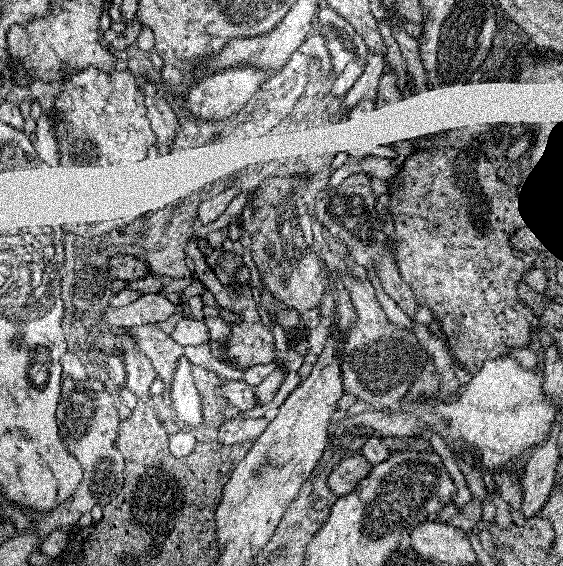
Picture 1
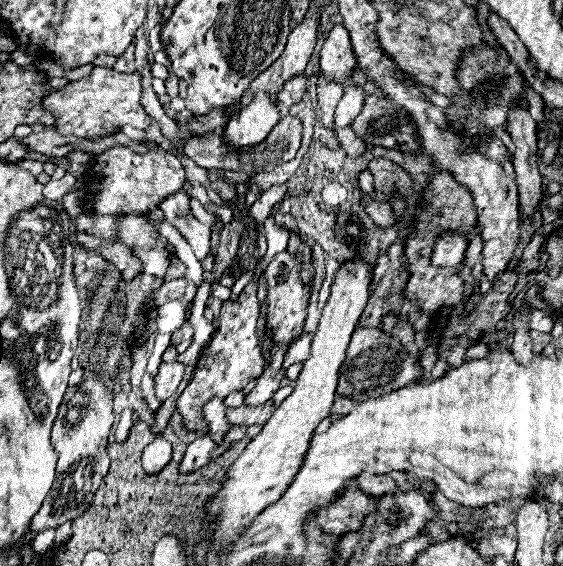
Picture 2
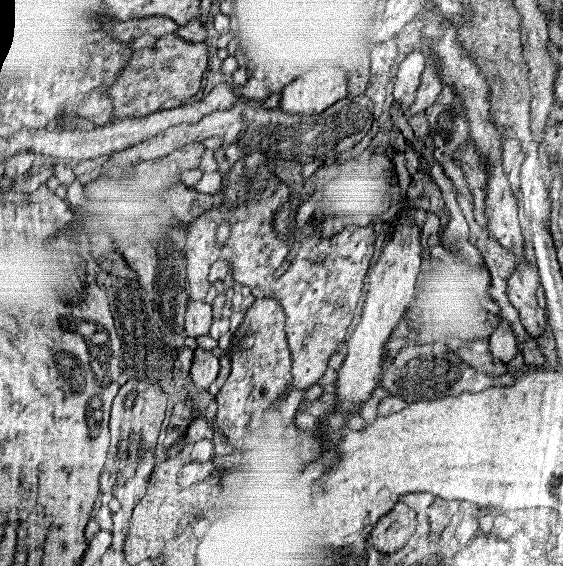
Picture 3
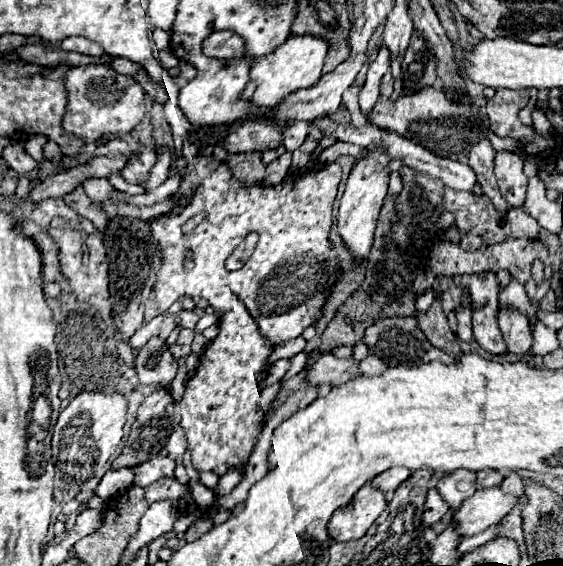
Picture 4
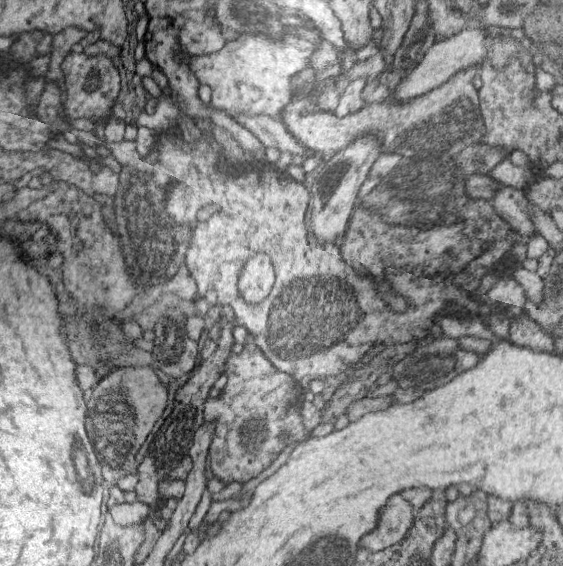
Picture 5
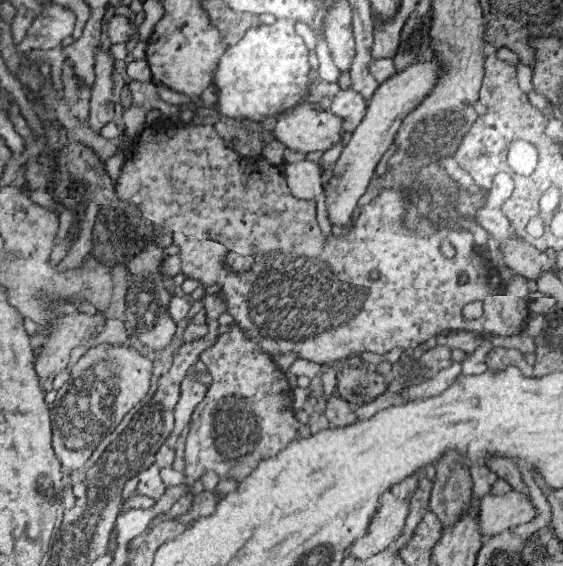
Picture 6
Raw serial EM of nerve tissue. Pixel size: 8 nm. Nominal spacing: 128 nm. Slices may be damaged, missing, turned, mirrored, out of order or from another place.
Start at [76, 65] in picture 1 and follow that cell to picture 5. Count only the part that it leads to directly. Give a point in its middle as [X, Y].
[93, 86]

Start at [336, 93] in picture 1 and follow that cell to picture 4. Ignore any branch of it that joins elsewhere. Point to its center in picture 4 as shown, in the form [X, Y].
[398, 30]

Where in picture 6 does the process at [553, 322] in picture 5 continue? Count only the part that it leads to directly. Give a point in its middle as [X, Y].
[315, 293]

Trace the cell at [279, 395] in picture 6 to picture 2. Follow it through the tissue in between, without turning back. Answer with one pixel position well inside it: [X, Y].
[231, 360]

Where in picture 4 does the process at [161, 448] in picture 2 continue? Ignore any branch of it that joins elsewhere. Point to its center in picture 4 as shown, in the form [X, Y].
[162, 466]

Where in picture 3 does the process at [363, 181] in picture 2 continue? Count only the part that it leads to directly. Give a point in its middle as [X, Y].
[413, 163]

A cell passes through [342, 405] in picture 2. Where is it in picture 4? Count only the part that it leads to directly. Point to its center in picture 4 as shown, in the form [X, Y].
[373, 366]

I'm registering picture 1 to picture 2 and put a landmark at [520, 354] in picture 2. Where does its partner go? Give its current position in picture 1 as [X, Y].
[547, 350]

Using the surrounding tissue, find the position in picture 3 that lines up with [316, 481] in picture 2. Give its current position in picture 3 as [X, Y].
[362, 489]

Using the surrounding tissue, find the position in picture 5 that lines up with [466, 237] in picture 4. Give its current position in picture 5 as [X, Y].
[457, 236]

